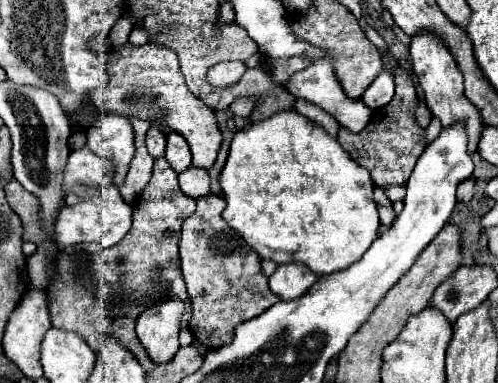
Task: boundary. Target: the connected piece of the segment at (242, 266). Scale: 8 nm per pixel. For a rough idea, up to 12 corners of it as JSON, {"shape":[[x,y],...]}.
{"shape":[[197,199],[179,241],[207,349],[279,301],[259,257],[223,221],[225,199]]}

